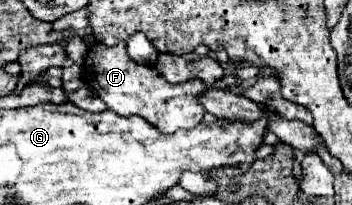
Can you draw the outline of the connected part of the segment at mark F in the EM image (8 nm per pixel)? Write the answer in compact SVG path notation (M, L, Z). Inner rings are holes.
M118 42L116 46L92 44L84 60L84 74L88 86L108 104L108 108L116 114L134 114L146 118L160 132L176 132L180 128L196 128L206 114L200 98L206 92L206 84L200 78L170 84L162 74L154 70L154 66L138 64L130 56L126 56L126 42Z

